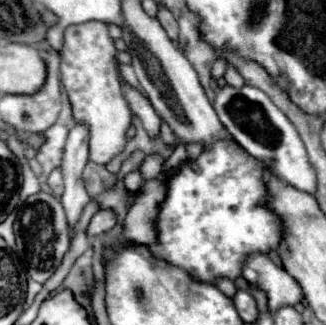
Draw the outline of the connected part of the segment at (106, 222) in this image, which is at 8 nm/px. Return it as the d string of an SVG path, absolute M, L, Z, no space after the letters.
M101 208L93 216L93 220L91 220L89 228L87 228L87 234L89 236L99 236L99 234L111 230L115 224L117 224L117 214L113 210L109 210L109 208Z

